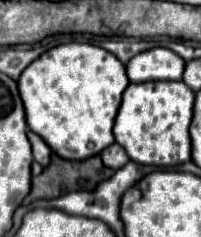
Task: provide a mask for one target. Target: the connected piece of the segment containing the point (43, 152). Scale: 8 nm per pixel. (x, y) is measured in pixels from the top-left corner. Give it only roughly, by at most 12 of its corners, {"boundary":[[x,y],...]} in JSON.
{"boundary":[[27,131],[33,159],[47,167],[51,157],[49,145],[33,131]]}

